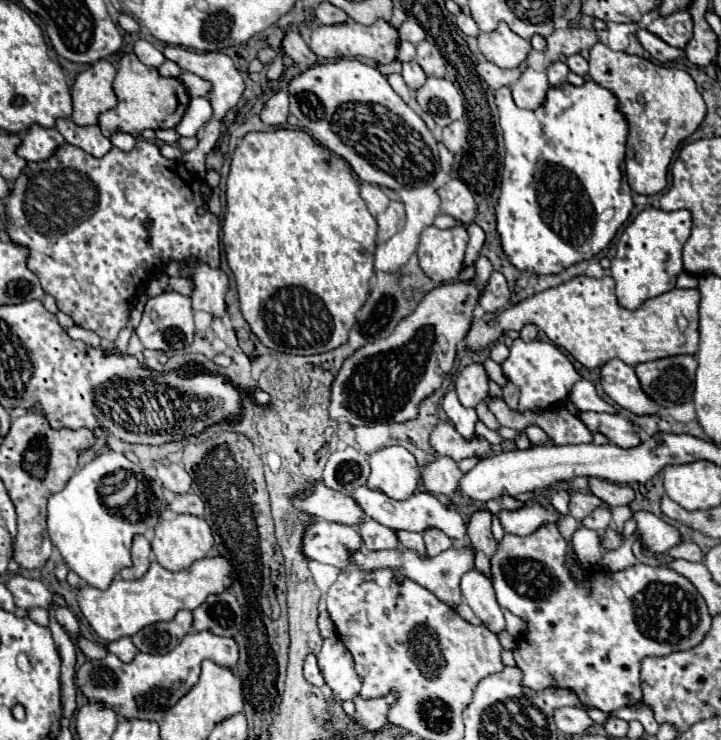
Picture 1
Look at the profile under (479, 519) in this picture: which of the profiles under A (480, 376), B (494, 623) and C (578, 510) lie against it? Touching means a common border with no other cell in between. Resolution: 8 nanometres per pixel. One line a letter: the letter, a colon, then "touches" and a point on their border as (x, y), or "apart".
A: apart
B: touches (481, 572)
C: apart

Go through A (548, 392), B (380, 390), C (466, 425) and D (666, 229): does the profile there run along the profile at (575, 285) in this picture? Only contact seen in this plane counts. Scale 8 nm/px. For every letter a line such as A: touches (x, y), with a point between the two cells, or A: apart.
A: touches (563, 350)
B: touches (468, 331)
C: apart
D: touches (642, 303)

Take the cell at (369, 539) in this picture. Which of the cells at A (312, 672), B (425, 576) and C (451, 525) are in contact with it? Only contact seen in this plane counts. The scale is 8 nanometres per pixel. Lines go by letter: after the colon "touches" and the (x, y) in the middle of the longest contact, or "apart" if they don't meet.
A: apart
B: touches (382, 551)
C: touches (381, 523)

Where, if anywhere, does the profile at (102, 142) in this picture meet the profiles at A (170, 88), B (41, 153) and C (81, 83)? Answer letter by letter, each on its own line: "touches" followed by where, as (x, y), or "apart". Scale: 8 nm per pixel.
A: touches (102, 131)
B: touches (60, 133)
C: touches (82, 125)

